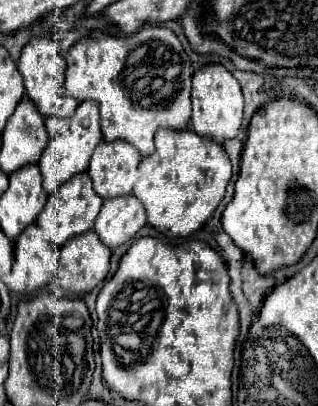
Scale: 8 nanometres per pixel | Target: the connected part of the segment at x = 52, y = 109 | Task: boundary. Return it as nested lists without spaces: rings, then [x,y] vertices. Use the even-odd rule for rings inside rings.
[[[36,37],[32,39],[20,55],[18,61],[18,71],[24,79],[24,87],[26,87],[26,95],[32,99],[32,103],[38,107],[38,111],[42,113],[42,117],[68,117],[76,111],[78,101],[72,97],[66,97],[62,93],[64,87],[64,73],[66,73],[66,61],[60,55],[58,45],[52,39],[46,37]]]

